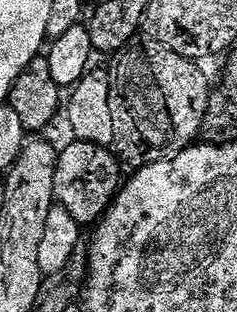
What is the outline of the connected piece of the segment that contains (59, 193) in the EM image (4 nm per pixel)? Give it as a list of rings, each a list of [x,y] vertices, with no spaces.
[[[77,140],[70,142],[65,150],[59,151],[56,159],[54,202],[55,205],[66,208],[66,212],[70,212],[70,216],[74,216],[74,220],[78,220],[81,227],[88,228],[88,225],[91,227],[99,223],[112,205],[112,200],[122,185],[122,166],[117,155],[107,146]]]

